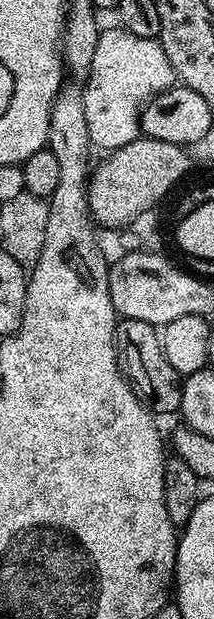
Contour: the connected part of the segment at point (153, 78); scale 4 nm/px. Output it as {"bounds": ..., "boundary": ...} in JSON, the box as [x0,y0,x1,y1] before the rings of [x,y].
{"bounds":[83,26,177,150],"boundary":[[[114,26],[100,31],[97,50],[93,53],[93,66],[83,88],[83,105],[85,106],[85,126],[89,126],[89,138],[96,149],[114,150],[129,146],[129,142],[140,139],[139,117],[143,115],[143,106],[157,94],[161,94],[176,83],[177,77],[165,50],[158,39],[141,38],[128,32],[122,26]]]}

